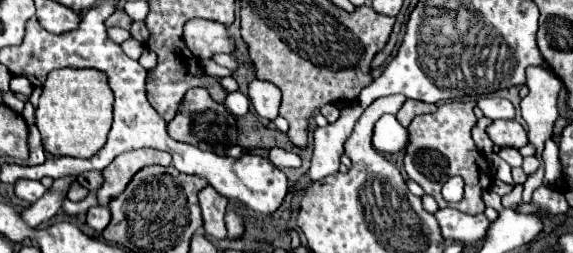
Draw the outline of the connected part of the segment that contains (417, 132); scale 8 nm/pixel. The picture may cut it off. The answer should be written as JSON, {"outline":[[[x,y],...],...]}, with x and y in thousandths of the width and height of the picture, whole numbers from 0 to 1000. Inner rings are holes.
{"outline":[[[778,403],[764,419],[757,451],[726,458],[712,498],[716,561],[705,609],[705,672],[712,704],[733,727],[743,767],[757,775],[768,822],[792,814],[813,846],[838,846],[848,830],[841,798],[841,759],[855,735],[855,711],[859,711],[855,648],[831,593],[827,553],[820,538],[820,514],[831,490],[831,458],[824,443],[827,419],[831,403]],[[789,696],[806,696],[810,711],[810,783],[796,806],[782,806],[778,791],[771,791],[771,735]]]}

